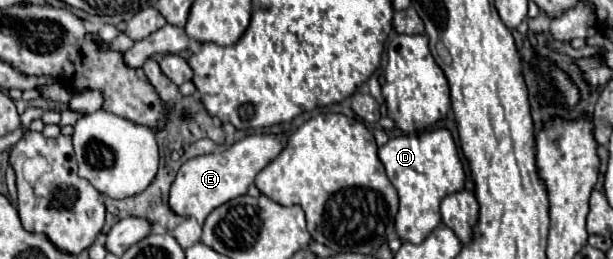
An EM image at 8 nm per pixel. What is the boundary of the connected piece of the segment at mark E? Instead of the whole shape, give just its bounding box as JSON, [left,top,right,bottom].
[169,135,285,225]

